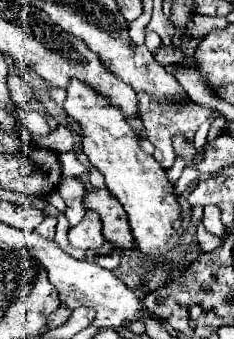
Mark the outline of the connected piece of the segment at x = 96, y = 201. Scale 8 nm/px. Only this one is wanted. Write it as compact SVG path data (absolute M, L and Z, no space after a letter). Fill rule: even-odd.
M106 190L90 192L84 198L84 204L90 210L96 210L102 224L104 224L104 238L122 250L130 250L136 246L132 232L128 230L128 216L124 214L120 202Z

